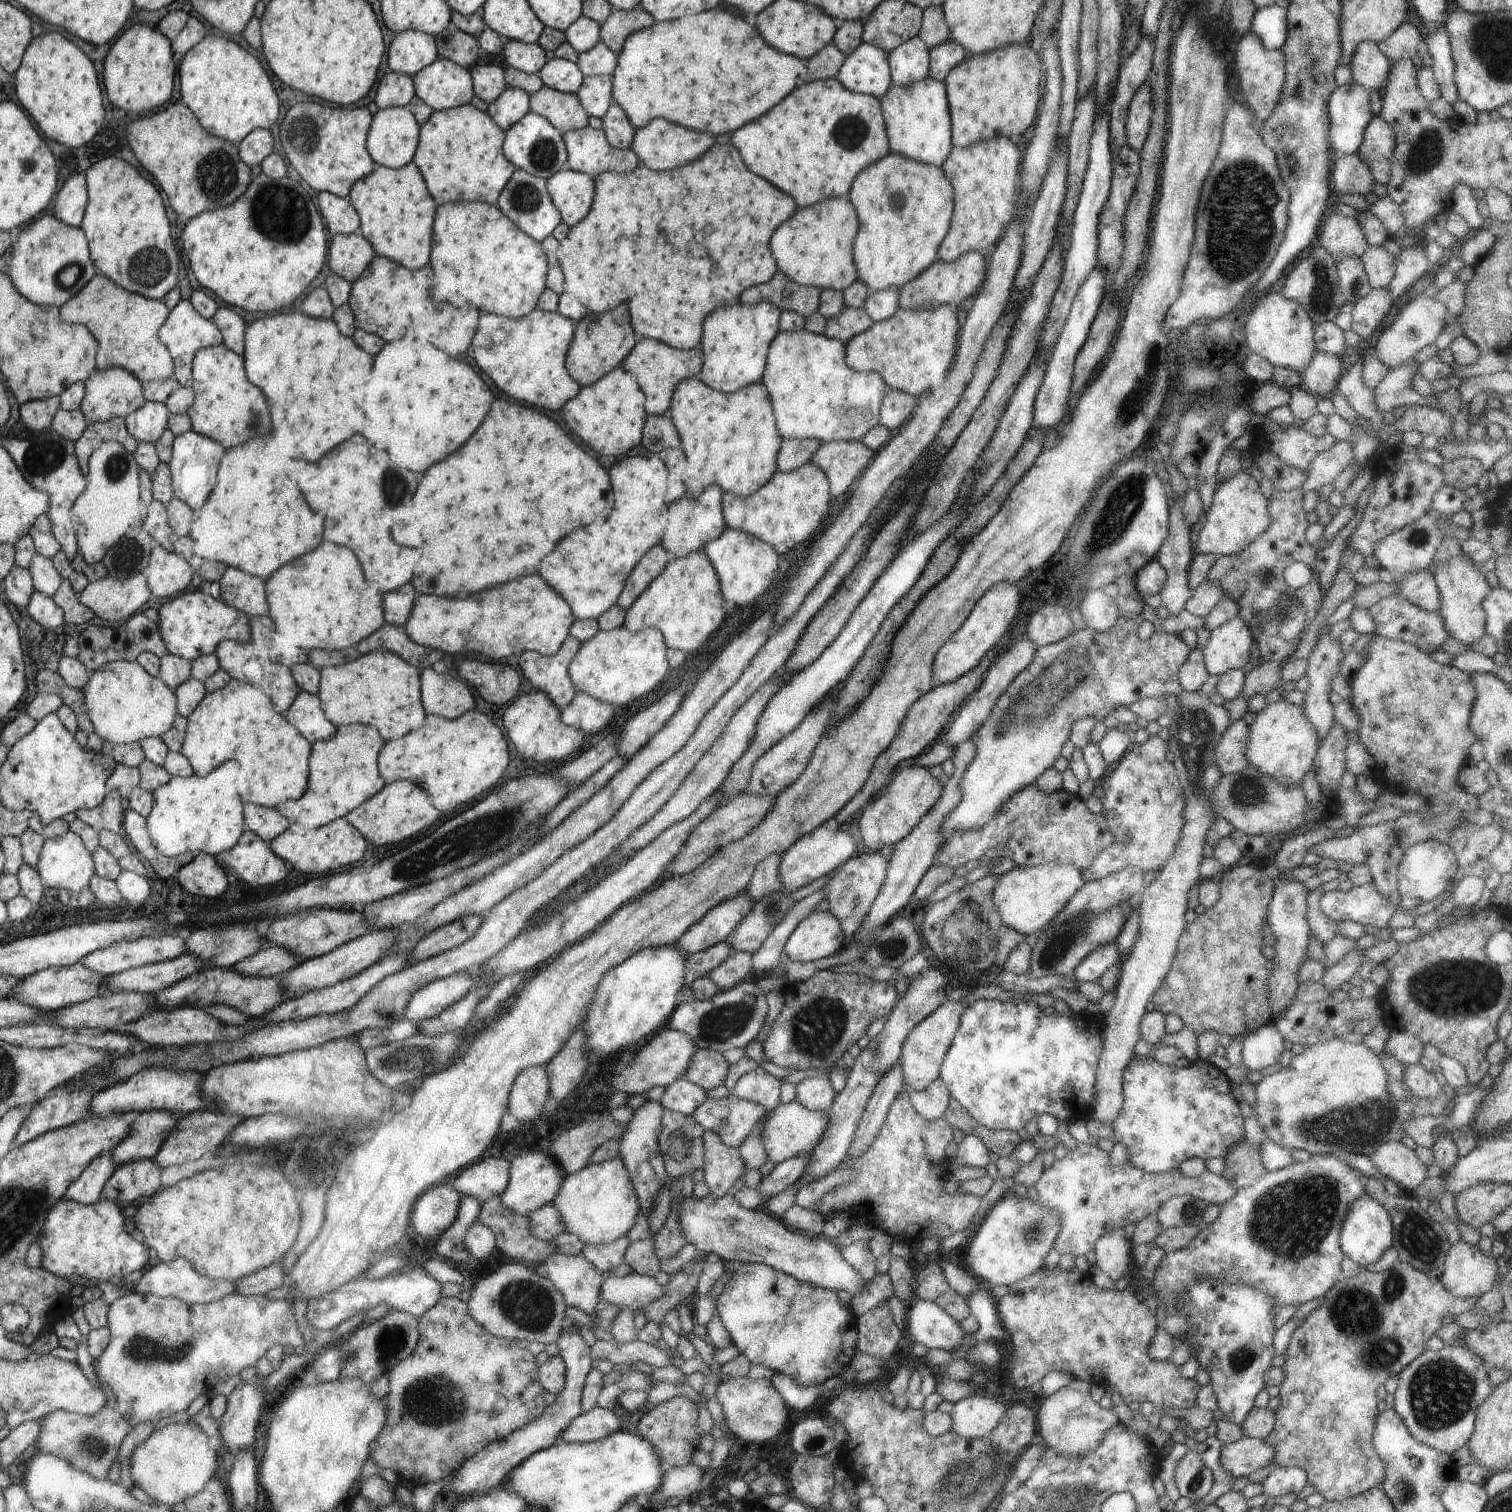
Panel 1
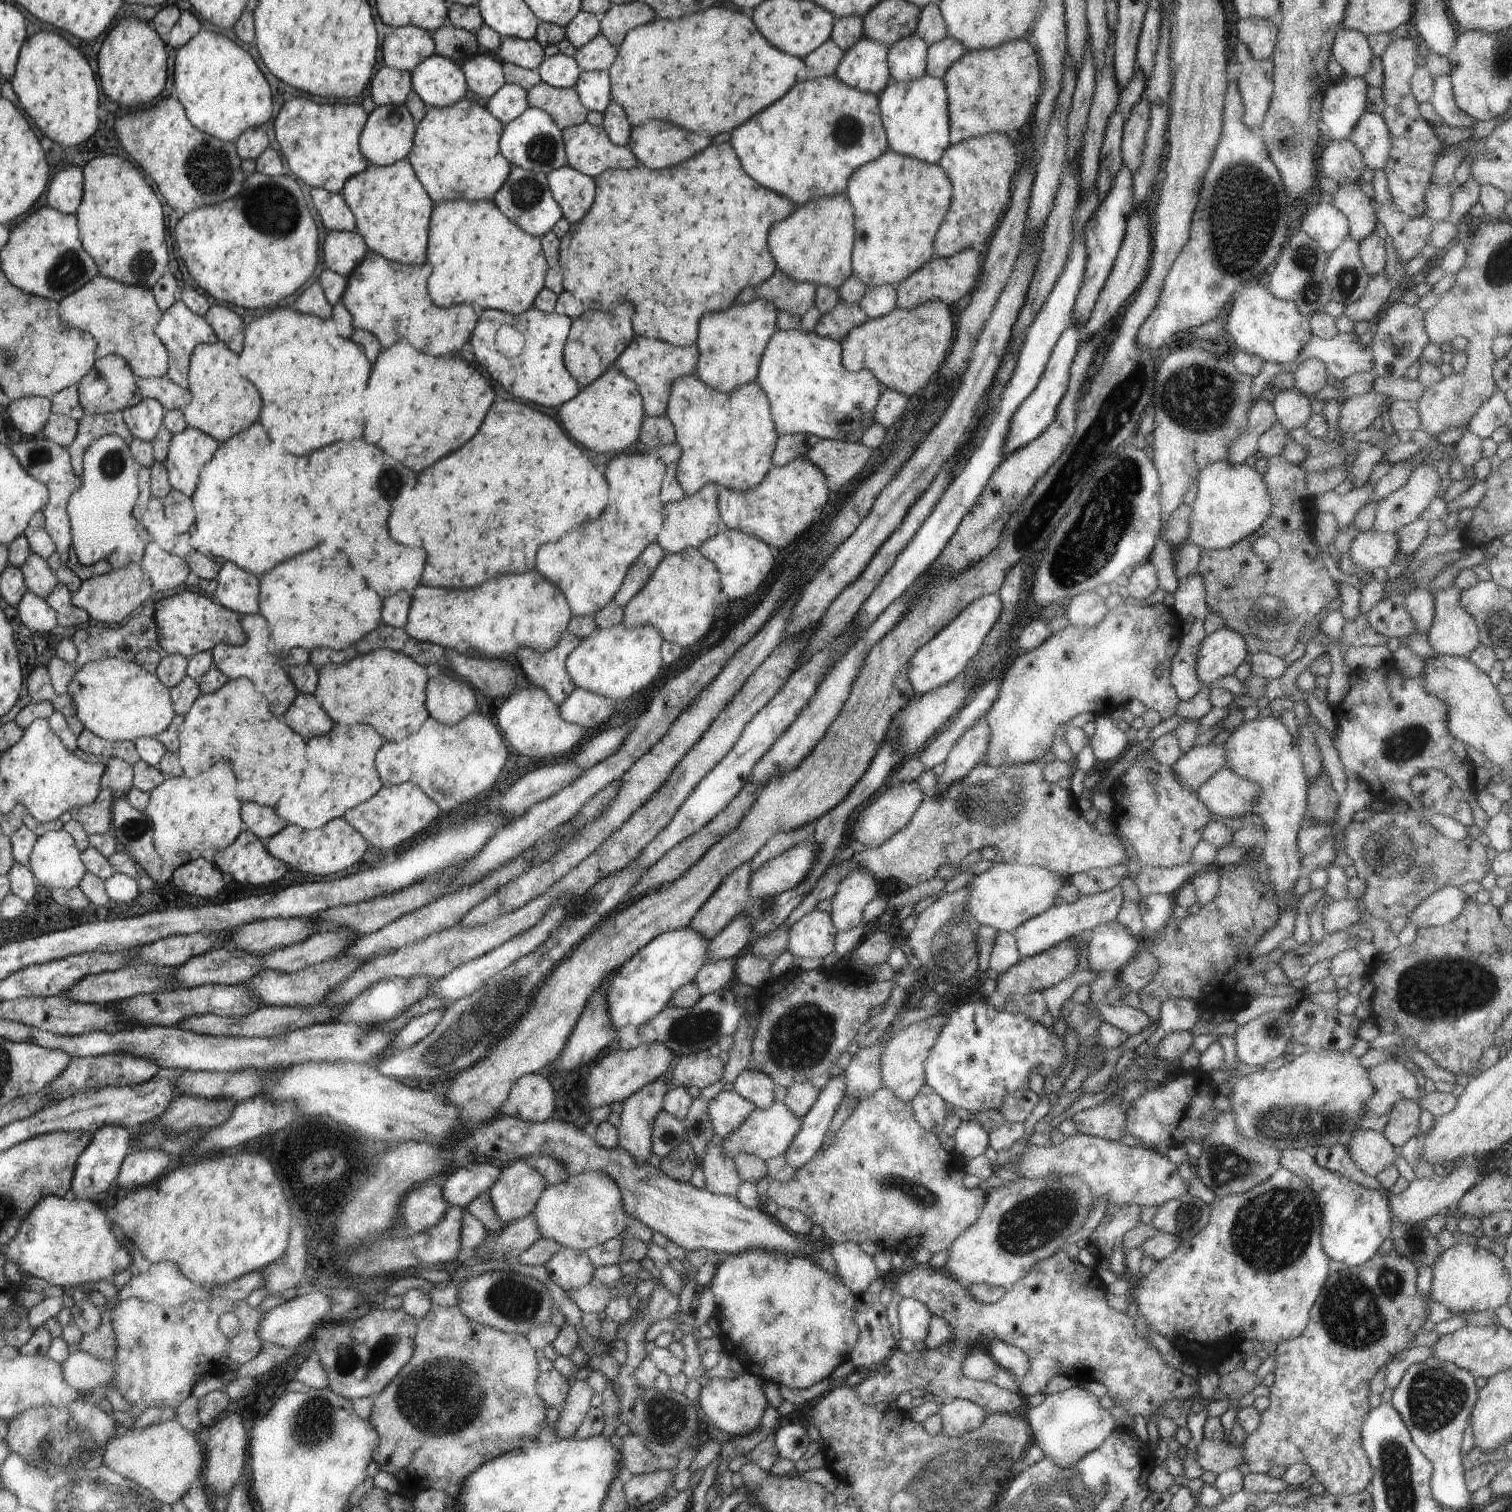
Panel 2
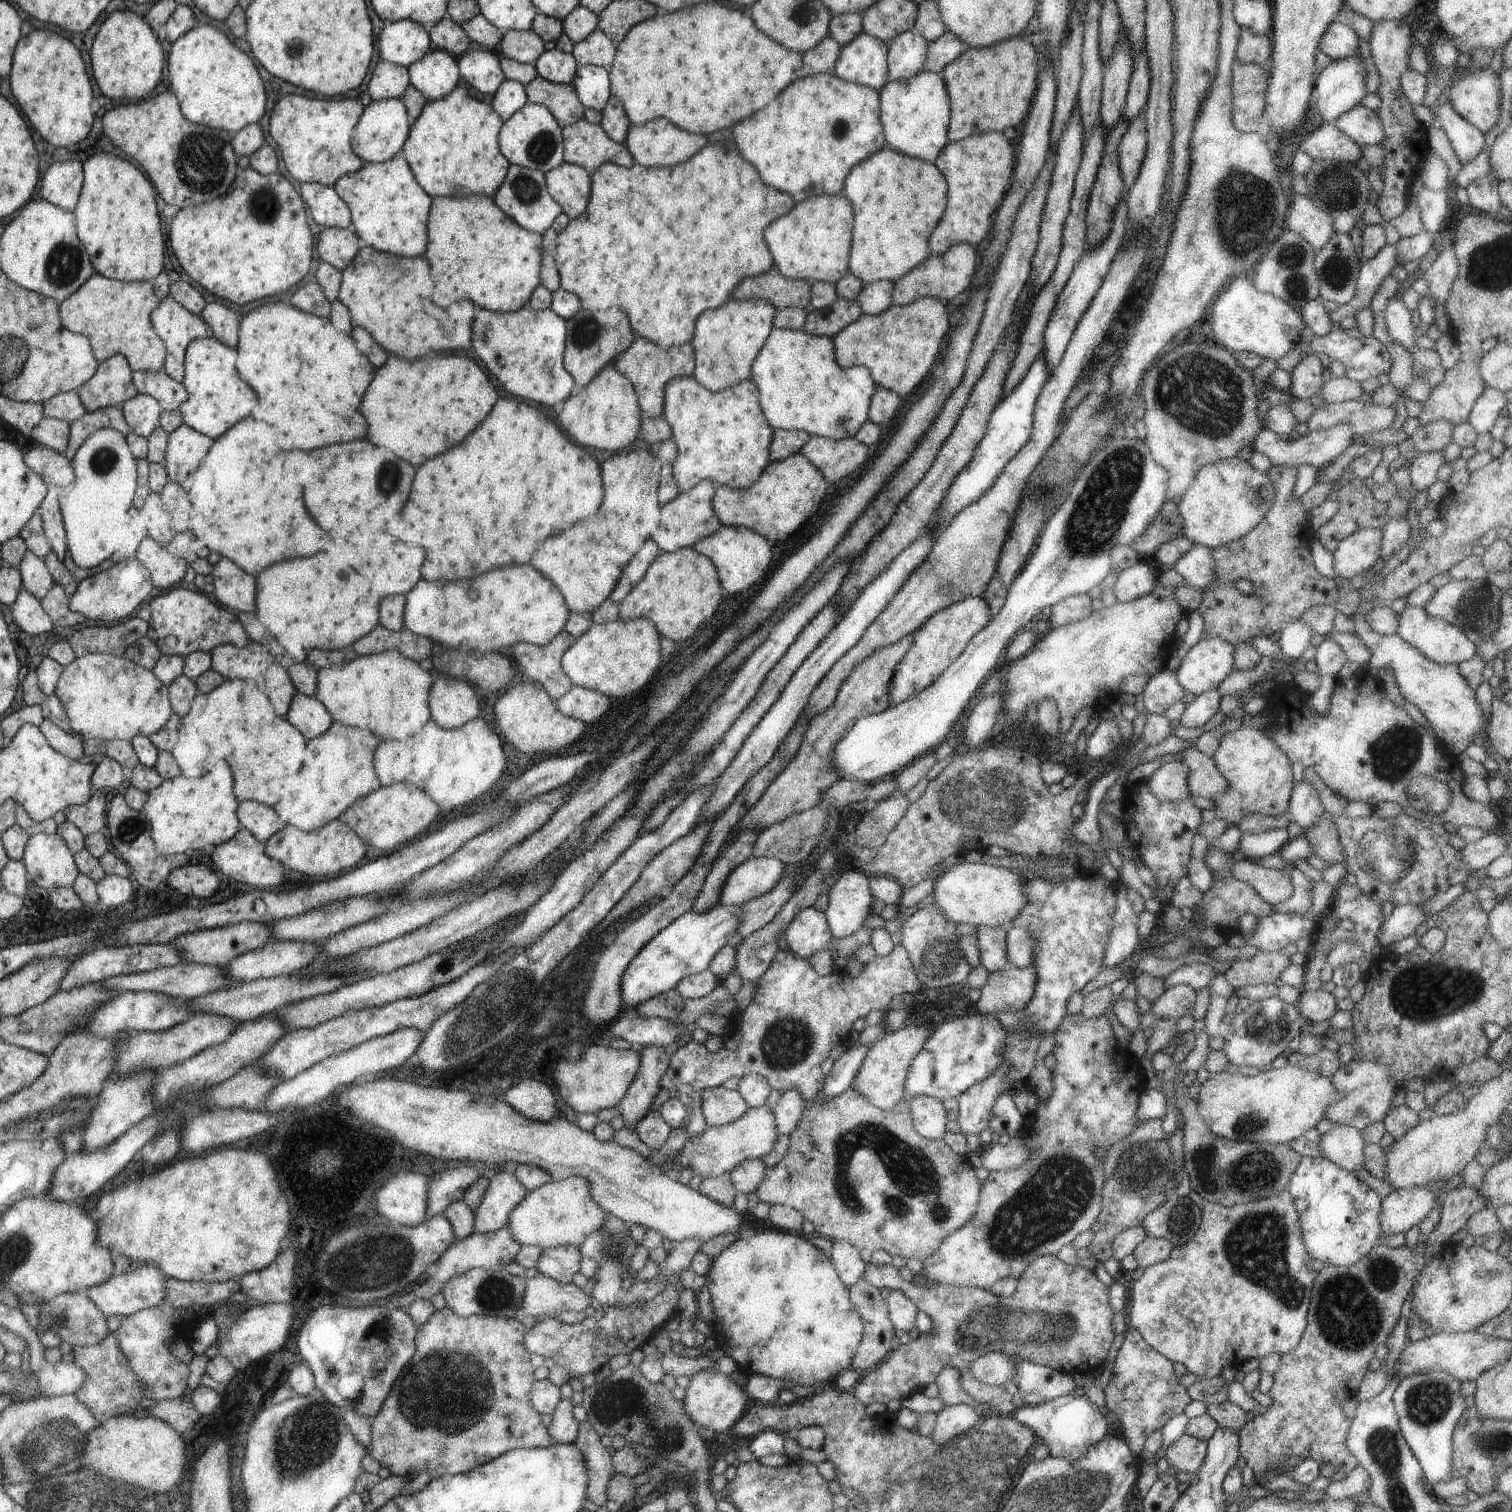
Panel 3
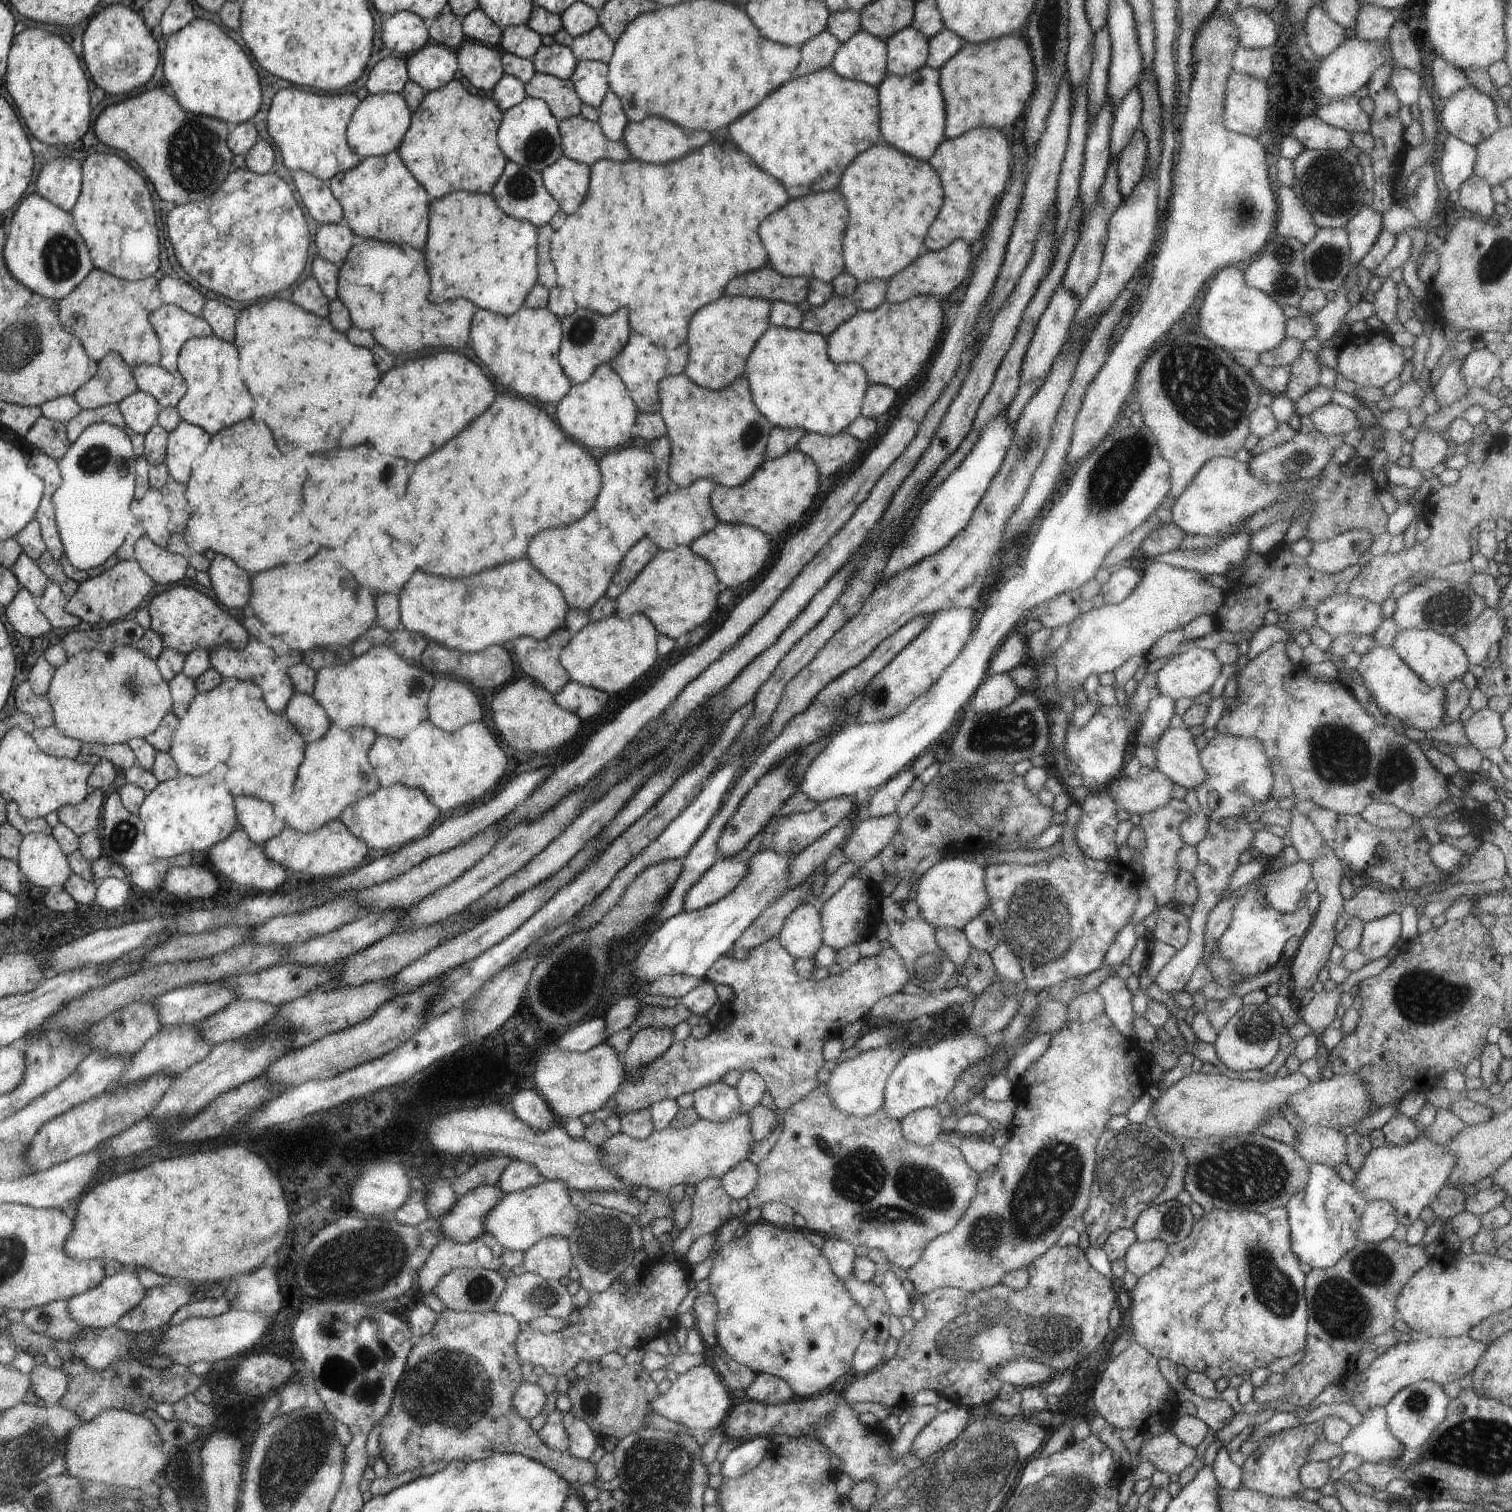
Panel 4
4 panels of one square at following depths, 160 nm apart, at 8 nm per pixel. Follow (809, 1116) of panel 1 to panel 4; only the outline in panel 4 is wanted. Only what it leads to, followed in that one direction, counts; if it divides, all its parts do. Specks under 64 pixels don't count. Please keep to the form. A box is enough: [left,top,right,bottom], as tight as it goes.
[600,1114,756,1194]

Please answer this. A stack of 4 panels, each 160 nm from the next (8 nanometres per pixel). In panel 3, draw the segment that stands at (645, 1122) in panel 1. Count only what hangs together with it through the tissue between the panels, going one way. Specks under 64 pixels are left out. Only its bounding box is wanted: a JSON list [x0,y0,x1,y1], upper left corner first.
[619,1046,670,1132]

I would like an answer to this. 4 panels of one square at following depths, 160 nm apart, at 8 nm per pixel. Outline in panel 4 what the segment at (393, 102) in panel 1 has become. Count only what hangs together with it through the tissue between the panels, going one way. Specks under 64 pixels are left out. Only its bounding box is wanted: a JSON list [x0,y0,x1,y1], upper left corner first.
[365,55,408,94]

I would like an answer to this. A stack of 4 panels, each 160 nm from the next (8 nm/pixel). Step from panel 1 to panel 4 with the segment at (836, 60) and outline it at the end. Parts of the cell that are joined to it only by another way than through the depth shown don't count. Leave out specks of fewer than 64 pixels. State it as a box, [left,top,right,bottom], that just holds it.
[796,30,842,76]

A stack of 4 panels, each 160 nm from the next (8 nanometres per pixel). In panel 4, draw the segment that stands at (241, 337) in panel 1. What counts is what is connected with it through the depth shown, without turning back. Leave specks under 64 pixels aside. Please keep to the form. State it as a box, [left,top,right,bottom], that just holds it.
[201,299,238,343]

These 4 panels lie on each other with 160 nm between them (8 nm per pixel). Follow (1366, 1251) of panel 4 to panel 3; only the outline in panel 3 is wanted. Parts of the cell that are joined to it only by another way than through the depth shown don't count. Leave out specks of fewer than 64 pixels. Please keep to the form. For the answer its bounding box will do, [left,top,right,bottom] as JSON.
[1237,1185,1491,1483]

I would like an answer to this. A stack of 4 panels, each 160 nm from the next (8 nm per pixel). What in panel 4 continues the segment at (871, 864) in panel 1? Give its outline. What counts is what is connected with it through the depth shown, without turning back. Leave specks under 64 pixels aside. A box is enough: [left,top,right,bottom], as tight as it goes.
[819,876,880,951]

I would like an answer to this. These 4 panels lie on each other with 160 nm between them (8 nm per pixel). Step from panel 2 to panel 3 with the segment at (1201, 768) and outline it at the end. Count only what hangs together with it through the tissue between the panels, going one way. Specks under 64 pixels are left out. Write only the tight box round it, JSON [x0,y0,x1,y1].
[1144,760,1192,800]

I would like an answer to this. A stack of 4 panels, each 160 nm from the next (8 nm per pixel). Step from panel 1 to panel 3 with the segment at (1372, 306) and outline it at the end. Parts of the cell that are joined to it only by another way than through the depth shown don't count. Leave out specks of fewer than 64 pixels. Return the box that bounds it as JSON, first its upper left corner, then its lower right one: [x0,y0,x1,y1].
[1330,244,1396,324]

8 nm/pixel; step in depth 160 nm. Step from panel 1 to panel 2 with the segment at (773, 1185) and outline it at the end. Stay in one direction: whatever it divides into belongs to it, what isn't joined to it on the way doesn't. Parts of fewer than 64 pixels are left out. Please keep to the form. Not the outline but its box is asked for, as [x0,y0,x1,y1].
[784,1071,846,1170]

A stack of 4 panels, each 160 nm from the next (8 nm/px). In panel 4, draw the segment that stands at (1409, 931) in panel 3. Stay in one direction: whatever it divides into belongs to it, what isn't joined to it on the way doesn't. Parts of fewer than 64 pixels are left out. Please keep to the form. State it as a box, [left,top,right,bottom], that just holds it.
[1358,912,1401,963]

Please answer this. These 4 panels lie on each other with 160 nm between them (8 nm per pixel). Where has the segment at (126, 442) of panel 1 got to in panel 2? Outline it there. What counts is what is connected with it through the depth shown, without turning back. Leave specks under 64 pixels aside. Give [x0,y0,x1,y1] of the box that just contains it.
[67,411,135,477]

